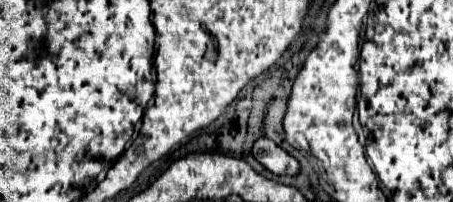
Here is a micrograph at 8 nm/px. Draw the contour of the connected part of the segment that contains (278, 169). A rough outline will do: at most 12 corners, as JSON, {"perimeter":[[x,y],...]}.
{"perimeter":[[270,138],[252,154],[272,174],[296,176],[300,162]]}

